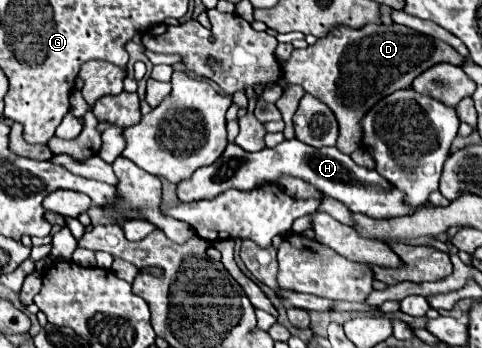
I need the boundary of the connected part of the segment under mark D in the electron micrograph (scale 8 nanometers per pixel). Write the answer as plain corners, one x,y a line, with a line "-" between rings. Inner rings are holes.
367,24
359,30
333,28
329,36
319,38
313,46
307,46
305,50
293,50
291,58
283,64
283,72
289,84
301,84
305,92
313,94
335,112
337,120
341,122
337,148
345,154
351,154
361,144
361,126
357,120
365,108
371,108
389,92
411,88
413,78
425,68
439,62
451,62
459,66
461,60
463,56
449,48
449,44
413,32
411,28
399,24

